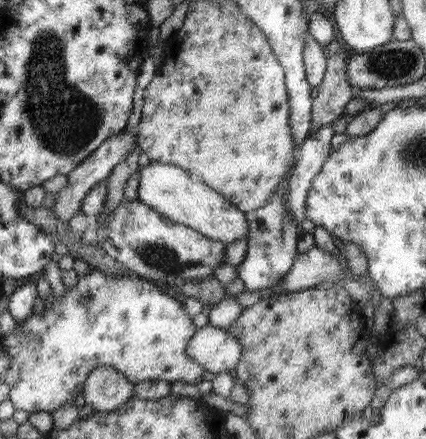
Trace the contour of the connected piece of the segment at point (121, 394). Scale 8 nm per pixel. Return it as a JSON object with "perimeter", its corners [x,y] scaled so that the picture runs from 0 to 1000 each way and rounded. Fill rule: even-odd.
{"perimeter":[[[223,836],[195,872],[200,918],[214,923],[221,936],[256,943],[312,902],[315,872],[270,836]]]}

